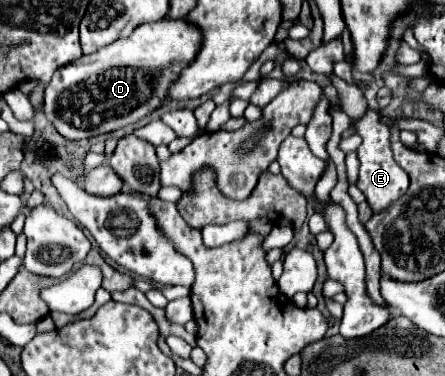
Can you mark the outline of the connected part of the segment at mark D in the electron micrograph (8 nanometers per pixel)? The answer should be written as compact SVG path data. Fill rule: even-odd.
M166 18L152 24L140 24L140 28L134 28L128 38L116 40L116 44L108 44L108 48L100 48L100 52L94 52L92 56L82 56L72 64L60 66L52 80L46 84L44 114L56 126L56 130L70 140L84 140L134 124L166 102L170 86L178 80L182 68L186 68L196 58L200 44L202 30L186 20Z

